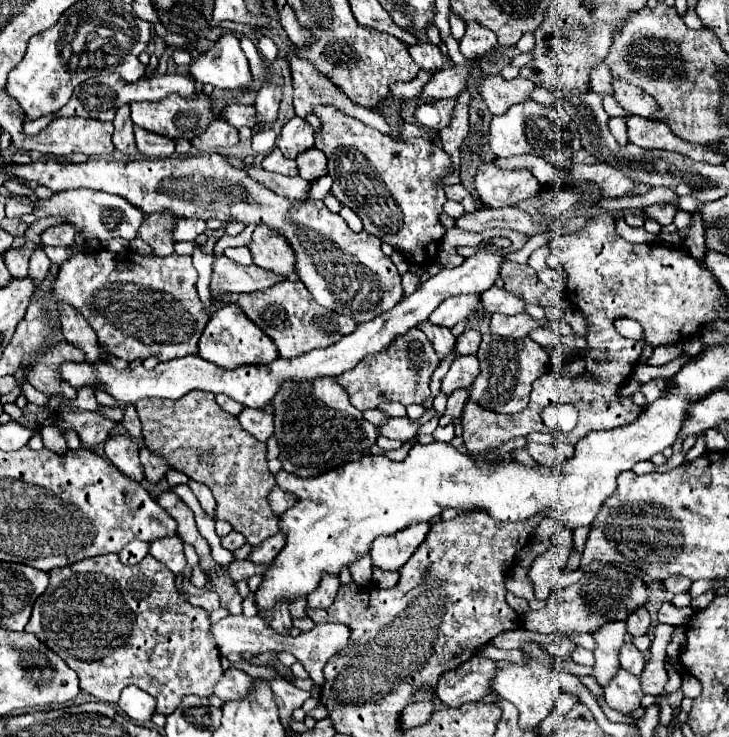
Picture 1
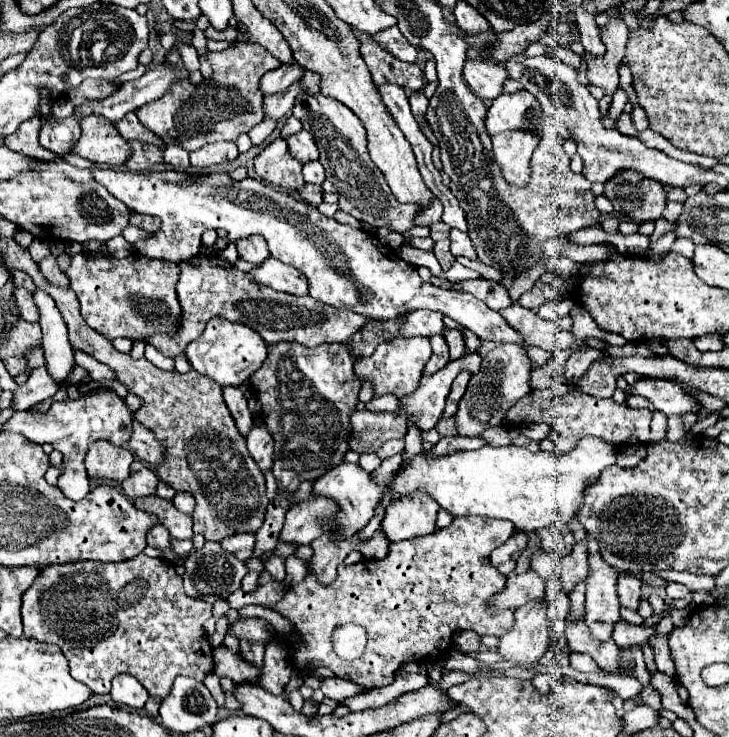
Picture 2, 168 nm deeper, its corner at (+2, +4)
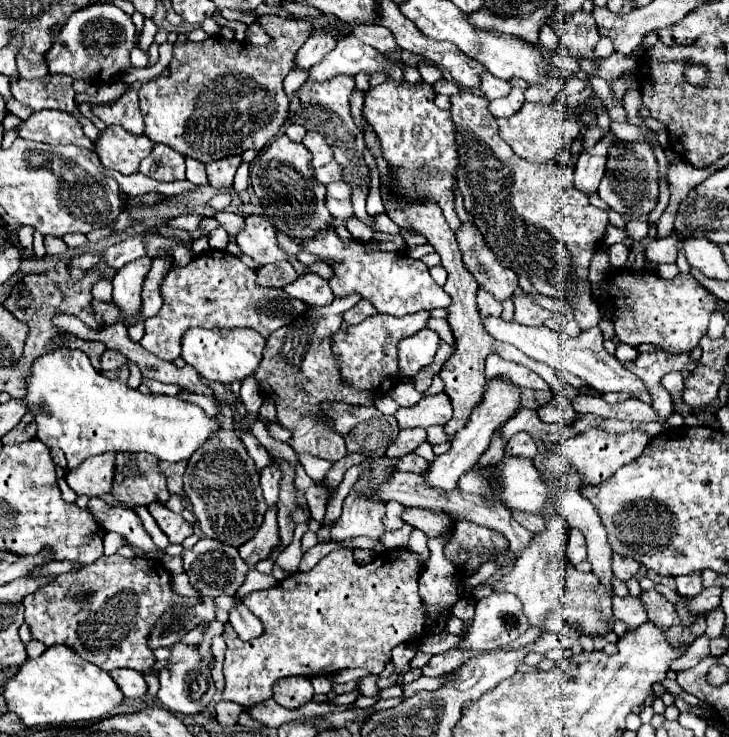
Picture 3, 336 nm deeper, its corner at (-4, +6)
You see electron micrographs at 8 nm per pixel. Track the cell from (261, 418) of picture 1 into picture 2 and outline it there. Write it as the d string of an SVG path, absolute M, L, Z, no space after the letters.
M254 425L246 437L246 443L252 459L258 463L258 469L262 473L270 471L274 463L274 439L270 439L266 425Z

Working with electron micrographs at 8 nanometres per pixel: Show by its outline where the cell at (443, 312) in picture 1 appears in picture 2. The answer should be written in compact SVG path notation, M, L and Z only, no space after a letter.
M410 311L410 315L404 317L404 323L398 331L398 337L432 337L442 331L442 319L444 315L438 315L438 311Z

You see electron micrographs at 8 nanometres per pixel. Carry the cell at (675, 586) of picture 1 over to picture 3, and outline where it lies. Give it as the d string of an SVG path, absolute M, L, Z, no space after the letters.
M690 573L690 575L676 577L676 587L678 587L678 593L682 597L694 597L694 595L698 595L702 591L700 573Z

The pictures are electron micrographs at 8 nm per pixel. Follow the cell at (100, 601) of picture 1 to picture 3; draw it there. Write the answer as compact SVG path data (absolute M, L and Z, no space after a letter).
M102 555L100 559L96 559L92 565L84 565L84 567L78 567L76 571L70 571L70 573L62 573L62 575L56 575L56 581L40 587L36 593L30 593L30 597L24 597L22 605L26 609L24 613L24 619L26 619L26 625L30 627L30 633L32 633L32 639L44 643L46 647L48 645L68 645L70 649L74 649L80 657L84 657L84 661L100 667L102 671L110 673L118 667L128 667L128 669L134 669L134 671L140 671L140 673L154 673L158 675L158 671L154 671L154 665L156 665L156 657L154 657L154 651L152 647L148 645L148 631L152 631L152 625L156 625L158 617L164 615L166 611L170 609L188 609L196 603L200 603L202 597L182 597L178 595L174 589L172 589L172 575L168 573L168 569L162 565L162 561L158 559L144 559L144 557L136 557L136 559L126 559L122 555Z

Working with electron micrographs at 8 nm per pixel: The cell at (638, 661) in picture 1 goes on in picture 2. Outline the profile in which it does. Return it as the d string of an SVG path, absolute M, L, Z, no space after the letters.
M620 619L614 625L614 633L612 639L616 641L616 645L620 649L626 649L630 643L646 643L650 637L656 635L654 627L646 627L646 625L632 625L624 619Z

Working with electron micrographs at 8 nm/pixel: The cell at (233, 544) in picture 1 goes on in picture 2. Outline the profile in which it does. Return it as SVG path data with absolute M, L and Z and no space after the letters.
M242 533L242 535L234 535L230 539L224 539L220 541L222 547L226 547L226 551L234 553L238 559L246 561L252 557L254 553L254 543L256 543L256 537L254 533Z

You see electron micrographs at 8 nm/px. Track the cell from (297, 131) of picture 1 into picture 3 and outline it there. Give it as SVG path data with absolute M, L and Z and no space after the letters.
M308 131L302 143L304 143L304 147L310 149L310 153L312 153L312 165L314 167L322 167L322 165L326 165L326 163L332 161L332 151L330 151L330 147L326 145L326 141L318 133Z

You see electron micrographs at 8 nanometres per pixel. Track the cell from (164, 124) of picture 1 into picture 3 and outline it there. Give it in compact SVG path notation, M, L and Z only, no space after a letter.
M262 15L259 18L260 24L266 29L267 33L272 35L272 43L270 45L264 45L264 47L256 47L256 45L250 45L248 41L228 41L224 37L208 37L206 41L200 41L200 43L174 43L174 57L172 57L172 65L156 79L148 81L148 83L142 83L140 85L140 107L142 107L142 117L144 117L144 135L148 135L154 143L164 143L172 149L176 149L178 153L186 155L186 157L194 157L202 163L208 163L208 161L214 161L214 159L222 159L222 157L228 157L228 155L242 155L246 149L262 149L274 135L278 135L282 123L286 121L288 117L288 97L282 89L282 81L284 77L290 73L292 69L292 63L294 63L294 55L296 51L302 47L302 43L306 41L306 37L310 35L310 23L306 21L294 21L294 19L282 19L282 17L276 15Z

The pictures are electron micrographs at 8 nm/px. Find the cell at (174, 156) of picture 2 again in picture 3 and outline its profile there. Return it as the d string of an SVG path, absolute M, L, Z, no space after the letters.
M186 157L186 179L194 185L202 185L208 183L206 179L206 171L204 171L204 163L200 161L192 161L190 157Z

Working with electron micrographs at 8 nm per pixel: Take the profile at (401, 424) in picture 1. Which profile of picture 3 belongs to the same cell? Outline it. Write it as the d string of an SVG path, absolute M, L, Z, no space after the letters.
M332 403L324 405L324 413L332 417L332 429L338 431L344 441L346 449L352 453L362 453L366 457L384 457L388 445L398 437L398 423L396 417L386 417L382 415L374 405L372 407L362 407L362 405L346 405L346 403Z

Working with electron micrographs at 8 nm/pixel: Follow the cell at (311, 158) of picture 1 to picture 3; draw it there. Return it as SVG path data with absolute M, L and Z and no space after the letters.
M330 161L328 165L316 169L314 171L314 177L320 179L324 185L328 185L332 181L342 181L342 171L340 171L340 165L336 161Z

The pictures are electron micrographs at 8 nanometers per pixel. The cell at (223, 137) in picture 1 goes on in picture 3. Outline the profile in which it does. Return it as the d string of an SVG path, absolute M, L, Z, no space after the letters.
M222 157L220 161L212 161L206 165L206 173L208 173L208 181L216 187L230 187L234 173L240 165L240 157Z

